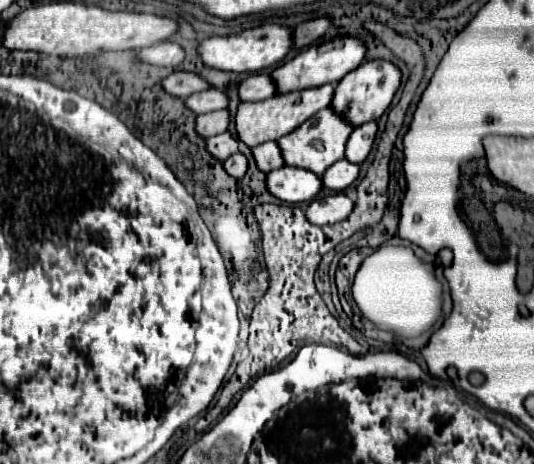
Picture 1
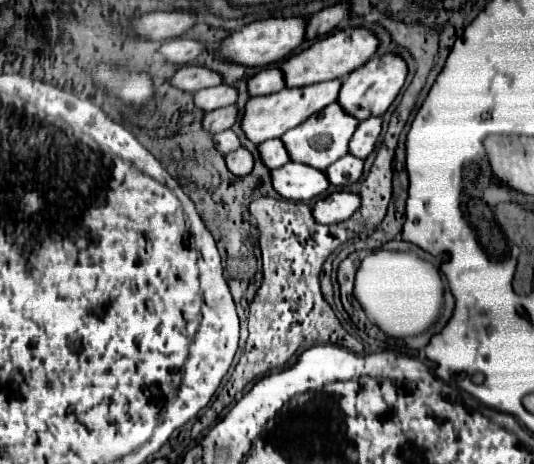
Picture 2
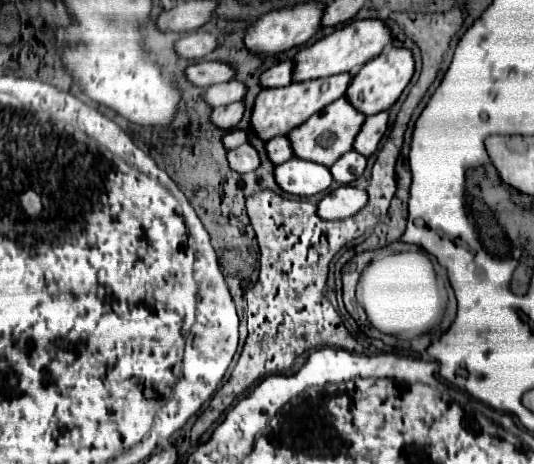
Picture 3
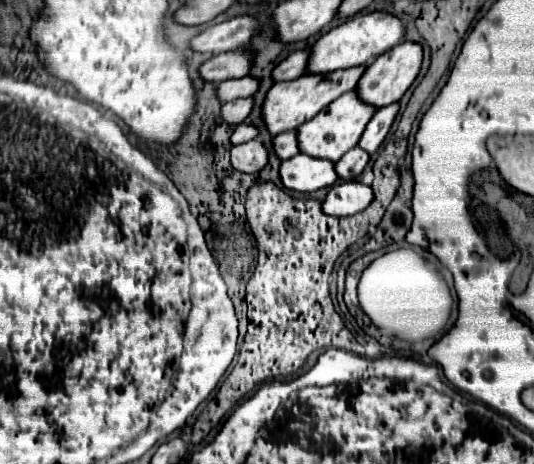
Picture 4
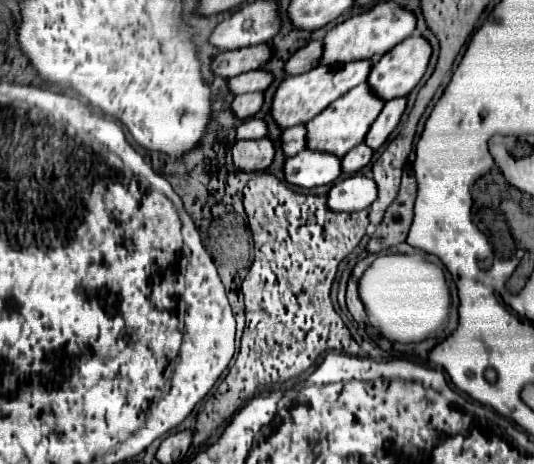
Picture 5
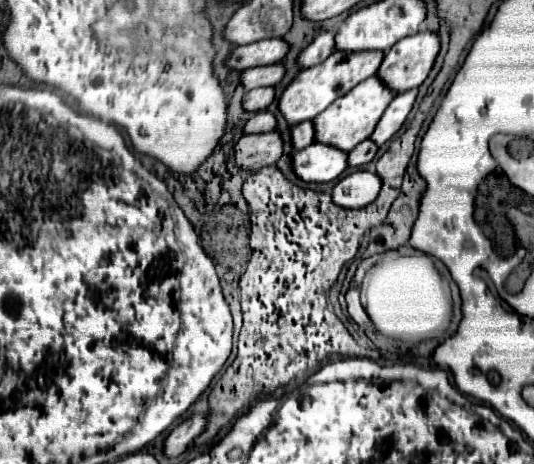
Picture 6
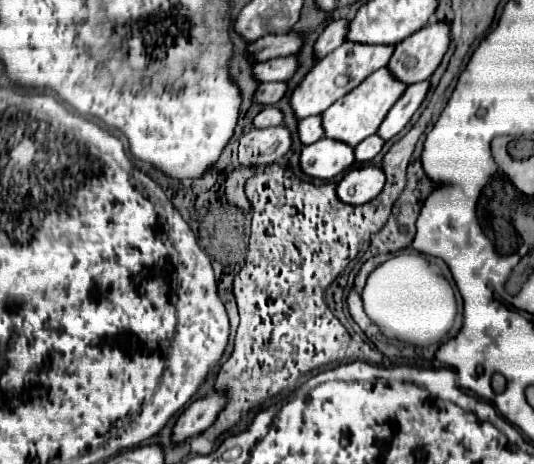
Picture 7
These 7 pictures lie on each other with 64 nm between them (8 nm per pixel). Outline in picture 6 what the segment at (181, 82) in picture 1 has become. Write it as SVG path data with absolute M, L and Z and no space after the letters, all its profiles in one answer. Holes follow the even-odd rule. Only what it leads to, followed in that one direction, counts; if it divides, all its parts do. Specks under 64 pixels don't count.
M280 38L262 40L256 44L248 44L248 46L238 46L226 58L226 68L242 72L242 70L254 68L254 66L276 64L276 62L280 62L280 58L286 56L286 52L288 52L288 44Z

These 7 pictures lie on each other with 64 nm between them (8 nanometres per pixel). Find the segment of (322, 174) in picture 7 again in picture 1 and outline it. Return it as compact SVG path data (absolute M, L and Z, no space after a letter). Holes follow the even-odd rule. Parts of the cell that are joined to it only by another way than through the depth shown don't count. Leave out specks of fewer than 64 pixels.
M284 166L266 174L266 188L274 198L298 204L316 198L316 194L322 190L322 180L308 170Z

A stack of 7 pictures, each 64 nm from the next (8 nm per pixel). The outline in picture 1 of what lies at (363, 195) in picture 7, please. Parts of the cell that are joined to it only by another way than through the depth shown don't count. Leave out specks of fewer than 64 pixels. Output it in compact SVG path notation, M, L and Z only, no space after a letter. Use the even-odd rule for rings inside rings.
M330 194L316 198L306 208L306 218L314 226L326 226L342 222L354 208L354 202L346 194Z

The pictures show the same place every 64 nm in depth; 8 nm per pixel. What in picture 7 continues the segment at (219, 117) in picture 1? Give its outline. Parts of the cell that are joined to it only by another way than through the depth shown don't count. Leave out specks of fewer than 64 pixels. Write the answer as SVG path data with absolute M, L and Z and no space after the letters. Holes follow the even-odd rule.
M284 82L260 84L258 90L254 92L254 102L256 102L256 104L262 104L262 106L272 106L272 104L276 104L284 94L286 94L286 84L284 84Z

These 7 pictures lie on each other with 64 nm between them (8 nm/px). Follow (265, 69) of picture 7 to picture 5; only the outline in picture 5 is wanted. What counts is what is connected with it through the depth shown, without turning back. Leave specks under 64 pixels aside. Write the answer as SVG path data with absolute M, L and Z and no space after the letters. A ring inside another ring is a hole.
M252 70L246 74L240 74L236 78L228 80L228 90L238 96L238 94L246 94L246 92L258 92L258 90L266 90L272 82L272 76L268 72L262 70Z

